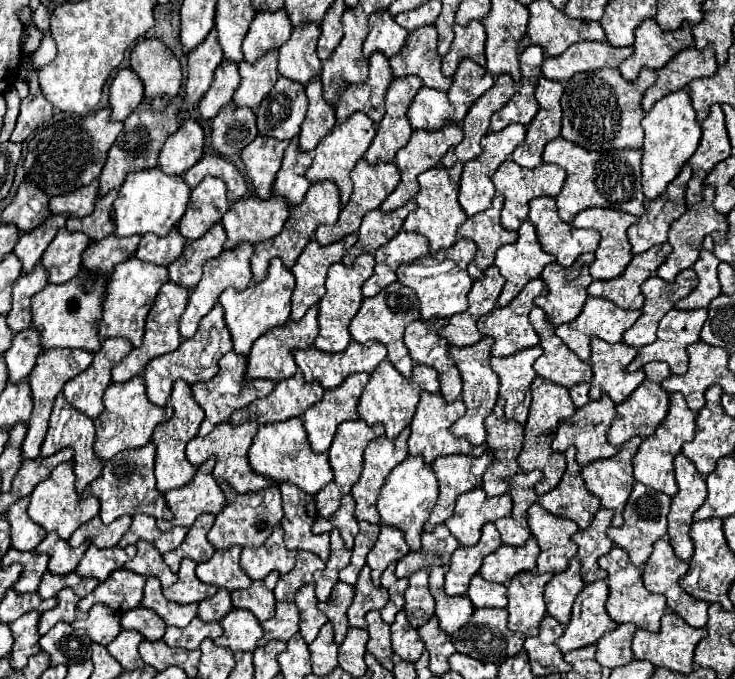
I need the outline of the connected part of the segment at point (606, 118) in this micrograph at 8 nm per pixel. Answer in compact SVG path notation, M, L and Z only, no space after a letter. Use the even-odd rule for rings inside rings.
M601 68L593 72L581 72L567 82L567 88L561 96L563 106L563 132L561 136L569 142L575 142L587 150L619 150L643 146L643 128L641 118L645 116L641 108L641 98L651 84L655 84L655 70L643 68L637 80L627 82L619 70Z

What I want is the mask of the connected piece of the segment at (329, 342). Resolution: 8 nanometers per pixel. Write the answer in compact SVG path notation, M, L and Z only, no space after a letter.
M361 254L353 266L343 266L343 264L333 264L327 274L327 292L319 302L319 336L315 338L315 348L321 352L341 352L345 346L351 342L349 334L349 322L357 314L363 294L361 286L363 282L371 276L375 268L375 258L371 254Z

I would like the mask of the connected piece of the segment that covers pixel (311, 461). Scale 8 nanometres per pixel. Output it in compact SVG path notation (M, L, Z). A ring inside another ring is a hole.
M301 418L261 426L253 444L251 444L251 448L249 448L249 464L251 464L251 470L255 474L259 474L263 478L269 478L275 484L291 482L299 490L303 490L307 494L313 494L313 496L325 484L329 484L333 480L327 454L315 454L311 450Z

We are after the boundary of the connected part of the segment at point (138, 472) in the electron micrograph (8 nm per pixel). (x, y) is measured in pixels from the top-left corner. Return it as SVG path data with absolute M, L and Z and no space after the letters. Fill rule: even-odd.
M149 442L145 448L137 448L137 452L123 452L121 456L113 456L103 464L101 476L79 496L95 496L101 502L101 520L103 524L113 522L123 514L149 514L153 518L171 520L171 512L167 510L165 496L155 488L155 474L153 474L153 460L155 460L155 446Z

